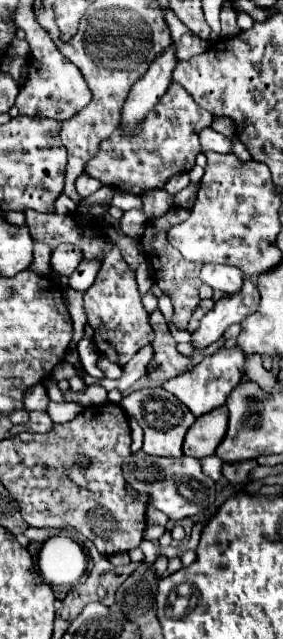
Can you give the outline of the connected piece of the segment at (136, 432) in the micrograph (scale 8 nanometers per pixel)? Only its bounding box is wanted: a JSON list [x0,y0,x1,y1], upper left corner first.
[131,420,143,453]

